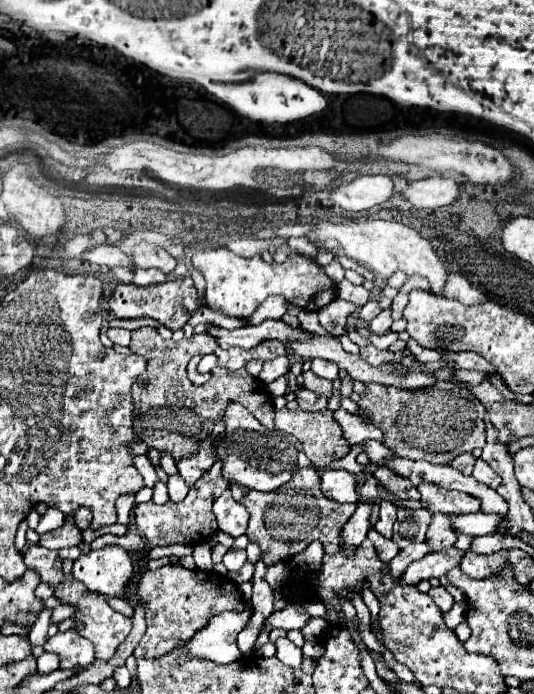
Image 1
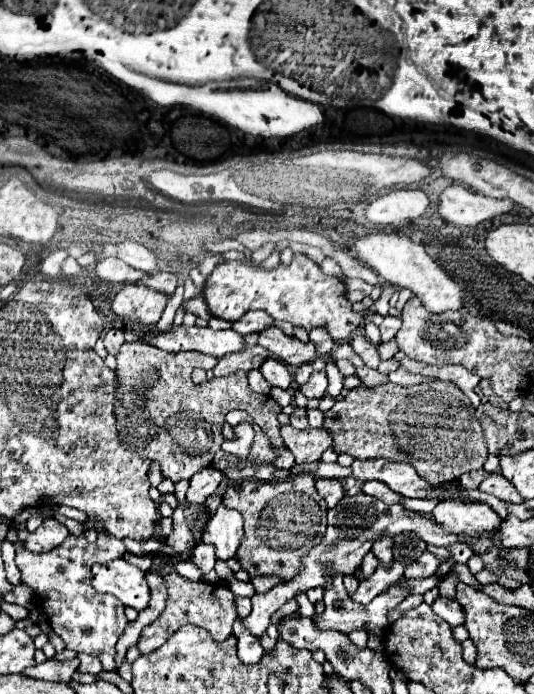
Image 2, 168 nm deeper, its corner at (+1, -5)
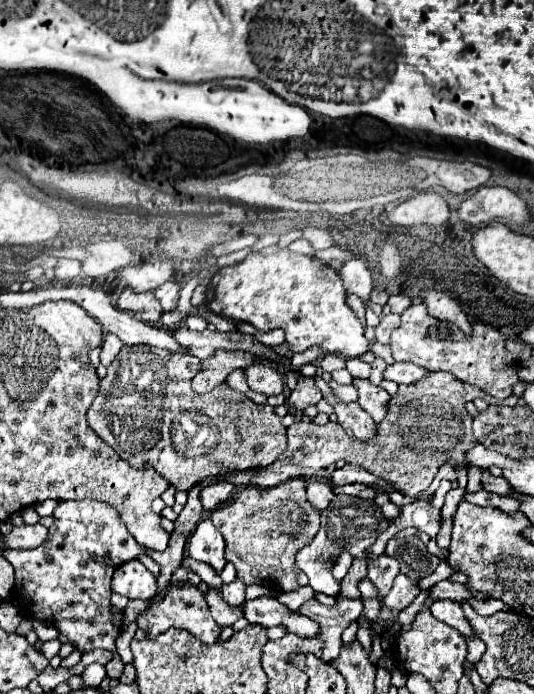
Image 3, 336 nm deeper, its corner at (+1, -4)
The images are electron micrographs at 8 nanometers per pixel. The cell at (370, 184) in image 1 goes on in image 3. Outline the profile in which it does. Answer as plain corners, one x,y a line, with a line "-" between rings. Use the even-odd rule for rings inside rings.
419,193
409,201
399,203
393,211
389,211
389,219
395,225
411,227
411,225
433,225
441,227
449,223
451,211
447,201
437,193

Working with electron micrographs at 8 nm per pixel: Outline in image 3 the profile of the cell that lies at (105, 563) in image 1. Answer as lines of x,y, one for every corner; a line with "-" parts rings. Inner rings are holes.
129,561
121,565
113,575
111,589
129,599
151,599
157,593
157,581
153,573
143,567
141,561

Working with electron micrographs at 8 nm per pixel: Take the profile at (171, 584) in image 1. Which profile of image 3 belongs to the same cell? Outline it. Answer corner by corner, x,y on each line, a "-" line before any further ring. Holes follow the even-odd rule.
171,583
165,599
159,605
155,605
155,609
145,609
137,617
137,625
143,627
149,637
155,637
157,633
163,633
171,627
181,627
181,629
187,629
189,633
193,633
195,637
199,637
199,641
203,641
203,643
217,643
217,637
221,633
221,627
211,617
205,597
199,593
199,589
195,585
177,587

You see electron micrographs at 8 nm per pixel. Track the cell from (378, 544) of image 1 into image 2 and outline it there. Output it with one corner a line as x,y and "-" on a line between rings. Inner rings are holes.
370,551
365,555
363,561
361,563
361,575
359,576
359,581
365,580
365,578
369,578
371,574
376,570
379,565
379,560
375,557
375,555

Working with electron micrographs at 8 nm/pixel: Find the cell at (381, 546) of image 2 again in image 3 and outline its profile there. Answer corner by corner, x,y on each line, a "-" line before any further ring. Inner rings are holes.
381,555
381,557
373,557
369,559
369,573
367,579
375,585
377,589
377,599
381,601
383,597
387,597
387,593
391,591
391,585
395,581
399,573
399,563
393,557

